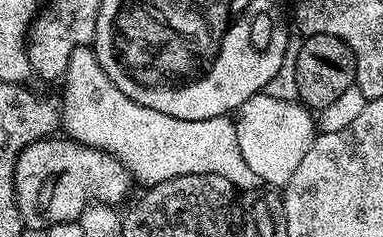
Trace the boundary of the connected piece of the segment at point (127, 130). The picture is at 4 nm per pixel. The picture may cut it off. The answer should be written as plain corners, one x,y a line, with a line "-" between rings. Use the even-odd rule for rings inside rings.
91,47
78,49
69,55
62,85
62,132
72,141
111,153
143,187
177,175
212,173
225,175
225,179
239,189
260,188
259,177
253,175
249,163
245,163
245,155
241,155
241,147
237,147
237,131
230,116
190,121
153,111
129,99
129,95
125,95
125,91
121,91
109,75
105,75

